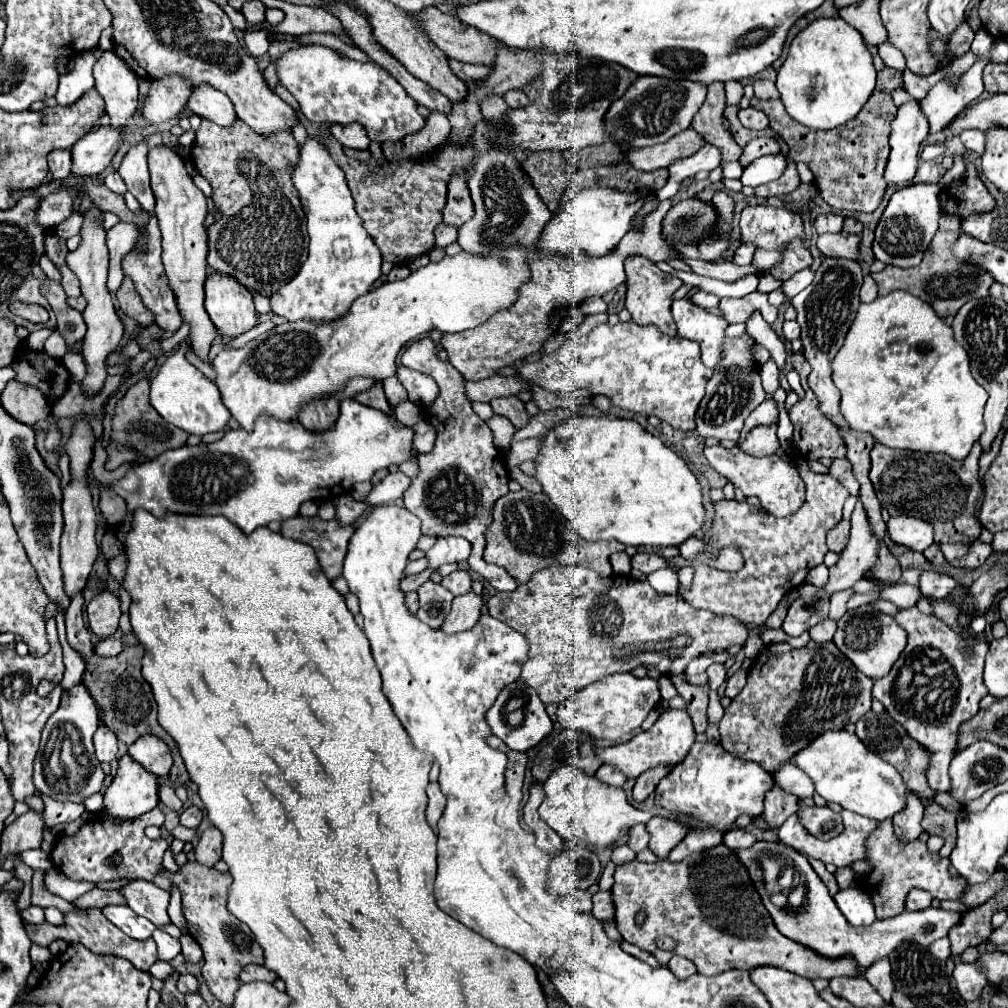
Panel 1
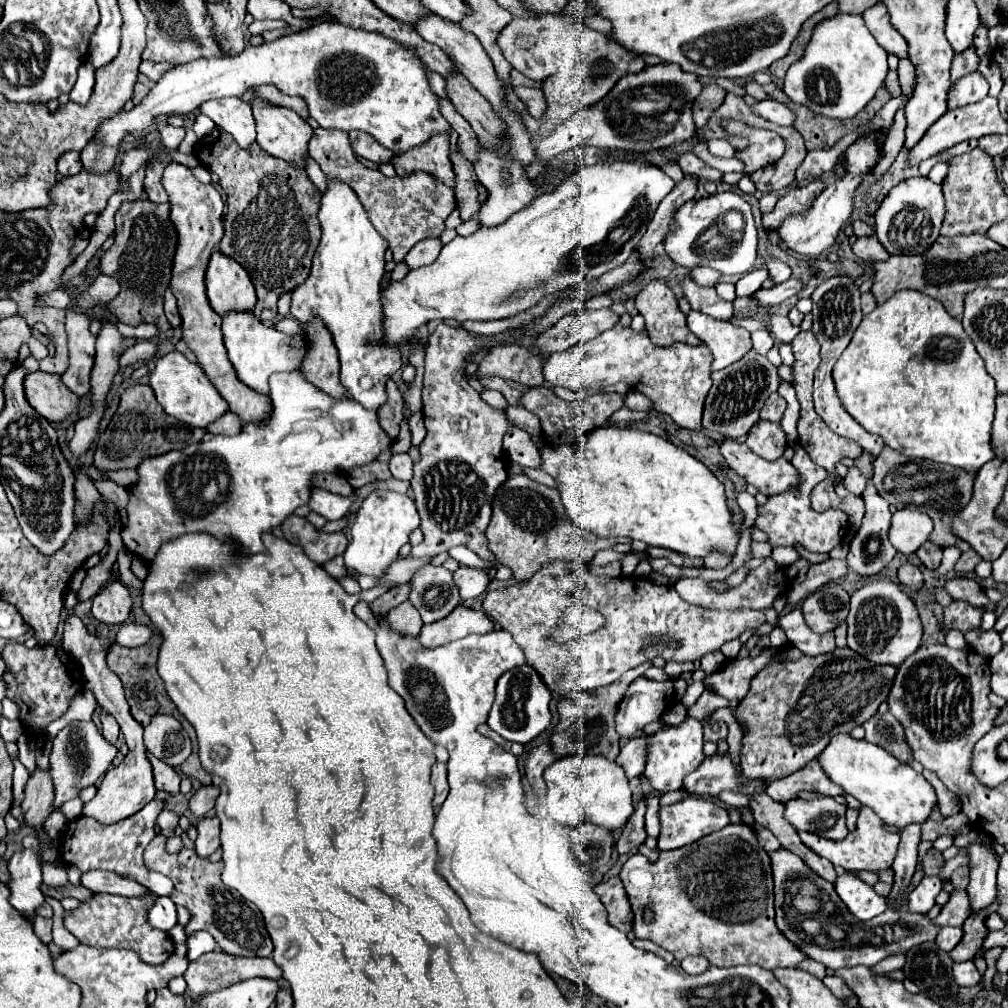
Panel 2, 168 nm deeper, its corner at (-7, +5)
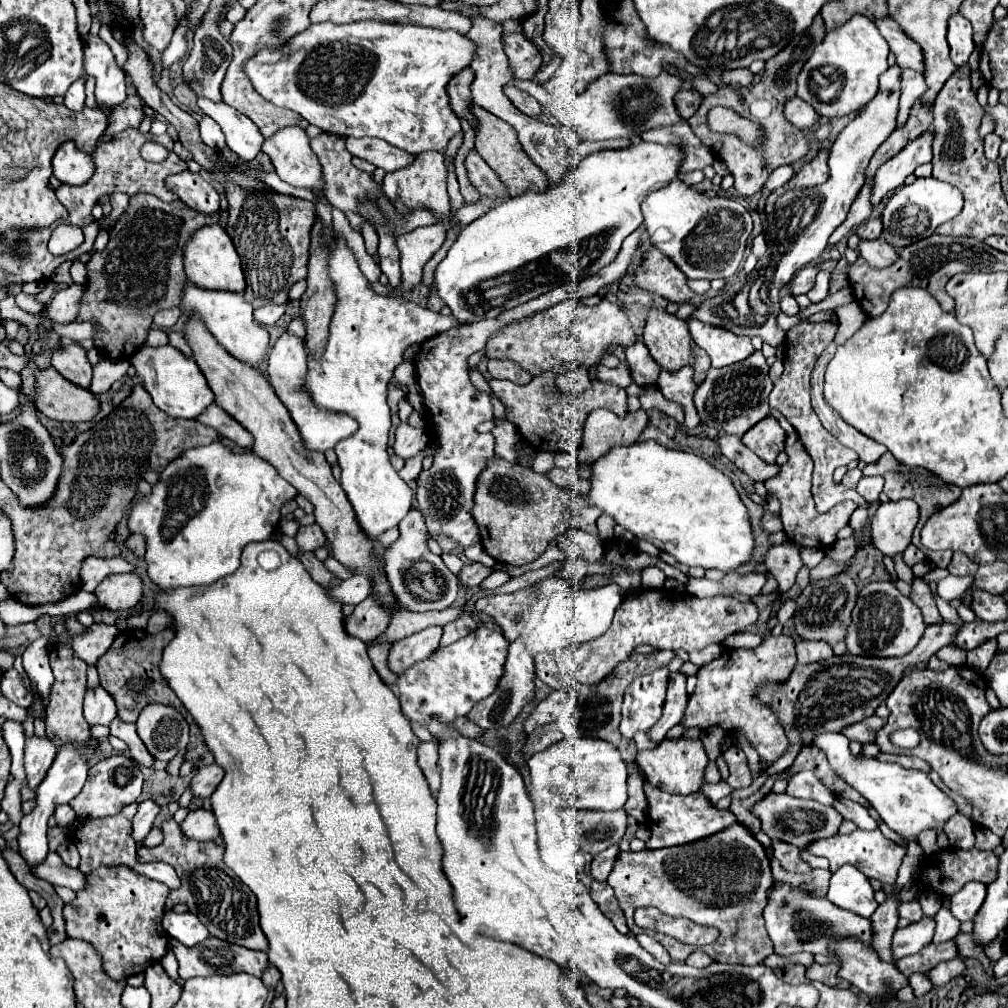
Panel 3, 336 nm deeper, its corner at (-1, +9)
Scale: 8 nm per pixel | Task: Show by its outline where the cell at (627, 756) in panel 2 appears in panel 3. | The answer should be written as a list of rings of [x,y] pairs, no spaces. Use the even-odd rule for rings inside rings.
[[[672,672],[668,676],[668,696],[666,696],[666,704],[662,708],[662,718],[648,732],[652,742],[662,742],[666,732],[682,720],[684,710],[686,710],[686,702],[688,702],[686,676],[682,672]]]

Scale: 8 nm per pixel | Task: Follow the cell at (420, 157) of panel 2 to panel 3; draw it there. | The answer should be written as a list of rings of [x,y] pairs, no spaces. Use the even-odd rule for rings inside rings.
[[[430,150],[426,154],[416,154],[416,158],[410,166],[406,166],[402,170],[388,172],[384,176],[382,188],[384,188],[384,194],[390,196],[390,200],[394,204],[400,202],[400,204],[396,204],[396,208],[400,212],[414,210],[414,206],[416,206],[416,208],[430,208],[438,216],[448,218],[450,198],[448,198],[448,192],[446,192],[446,176],[448,176],[448,170],[446,170],[446,164],[444,164],[444,154]]]

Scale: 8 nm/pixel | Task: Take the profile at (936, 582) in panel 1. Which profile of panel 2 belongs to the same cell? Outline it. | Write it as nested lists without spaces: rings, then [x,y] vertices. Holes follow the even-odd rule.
[[[952,578],[952,580],[946,582],[946,590],[950,592],[950,596],[954,600],[964,600],[964,602],[976,606],[976,608],[984,608],[984,610],[990,610],[990,612],[996,610],[996,602],[988,600],[984,596],[982,586],[972,578]]]

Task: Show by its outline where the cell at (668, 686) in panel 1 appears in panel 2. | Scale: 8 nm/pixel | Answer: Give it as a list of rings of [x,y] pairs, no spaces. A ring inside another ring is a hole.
[[[695,681],[688,686],[688,690],[686,690],[686,694],[684,694],[684,698],[682,698],[682,704],[686,706],[686,708],[690,708],[698,698],[700,698],[700,694],[704,692],[704,684],[700,681]]]

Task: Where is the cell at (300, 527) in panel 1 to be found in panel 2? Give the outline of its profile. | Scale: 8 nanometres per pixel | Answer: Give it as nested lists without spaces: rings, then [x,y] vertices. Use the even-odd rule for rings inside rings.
[[[294,514],[284,522],[282,532],[288,542],[302,546],[304,554],[310,560],[314,560],[316,564],[324,564],[326,560],[344,554],[344,550],[348,546],[344,532],[324,534],[324,532],[316,530],[306,518],[300,518]]]

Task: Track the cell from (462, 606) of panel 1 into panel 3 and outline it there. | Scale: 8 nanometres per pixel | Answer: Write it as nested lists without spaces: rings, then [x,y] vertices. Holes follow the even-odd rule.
[[[428,626],[412,636],[406,636],[398,642],[394,642],[390,656],[388,656],[388,666],[392,672],[400,674],[406,668],[410,668],[414,662],[430,656],[438,646],[442,638],[442,626]]]

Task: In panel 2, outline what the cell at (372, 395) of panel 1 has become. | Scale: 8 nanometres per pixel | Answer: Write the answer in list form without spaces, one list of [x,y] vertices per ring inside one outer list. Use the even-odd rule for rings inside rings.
[[[388,380],[386,392],[388,392],[388,402],[380,408],[380,426],[394,440],[400,432],[400,422],[404,420],[404,400],[394,380]]]

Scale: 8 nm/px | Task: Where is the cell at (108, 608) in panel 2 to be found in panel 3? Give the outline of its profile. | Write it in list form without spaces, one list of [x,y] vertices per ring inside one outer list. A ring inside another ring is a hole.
[[[112,574],[94,590],[98,602],[110,612],[130,610],[142,598],[142,582],[136,574]]]

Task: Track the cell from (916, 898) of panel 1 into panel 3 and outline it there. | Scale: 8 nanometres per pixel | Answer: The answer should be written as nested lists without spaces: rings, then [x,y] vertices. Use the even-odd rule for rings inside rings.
[[[912,900],[912,902],[902,902],[900,908],[898,908],[900,916],[902,918],[908,918],[910,922],[916,922],[918,918],[922,918],[922,908],[918,904],[918,900]]]

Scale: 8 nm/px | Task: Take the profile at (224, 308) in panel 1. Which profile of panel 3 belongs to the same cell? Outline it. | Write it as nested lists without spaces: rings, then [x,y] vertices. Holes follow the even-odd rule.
[[[210,224],[200,228],[190,242],[186,244],[184,252],[184,270],[192,284],[202,286],[202,290],[230,290],[230,292],[244,292],[244,272],[238,258],[238,252],[234,250],[234,244],[230,242],[226,230],[218,224]]]

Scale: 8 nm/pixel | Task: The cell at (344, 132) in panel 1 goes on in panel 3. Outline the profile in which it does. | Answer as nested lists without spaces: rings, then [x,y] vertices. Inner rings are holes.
[[[346,138],[346,148],[352,156],[358,156],[378,168],[384,168],[386,172],[408,166],[414,160],[412,154],[398,150],[388,142],[382,142],[380,138]]]

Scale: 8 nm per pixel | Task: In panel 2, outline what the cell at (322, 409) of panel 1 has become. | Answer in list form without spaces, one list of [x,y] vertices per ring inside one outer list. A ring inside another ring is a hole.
[[[320,318],[310,320],[304,326],[308,338],[306,358],[302,362],[302,372],[320,390],[332,394],[334,398],[344,396],[344,388],[340,386],[340,364],[338,350],[332,342],[332,334]]]

